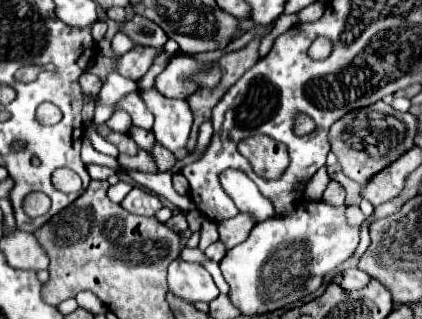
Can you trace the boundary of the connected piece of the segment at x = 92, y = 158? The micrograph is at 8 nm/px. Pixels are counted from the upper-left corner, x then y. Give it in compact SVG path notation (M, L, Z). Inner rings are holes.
M85 138L83 140L83 150L81 150L83 154L83 162L85 164L101 164L101 166L109 166L109 168L113 168L117 174L121 174L121 166L119 166L119 162L115 160L115 158L109 158L109 156L105 156L105 154L101 154L101 152L97 152L95 148L93 148L93 144Z

